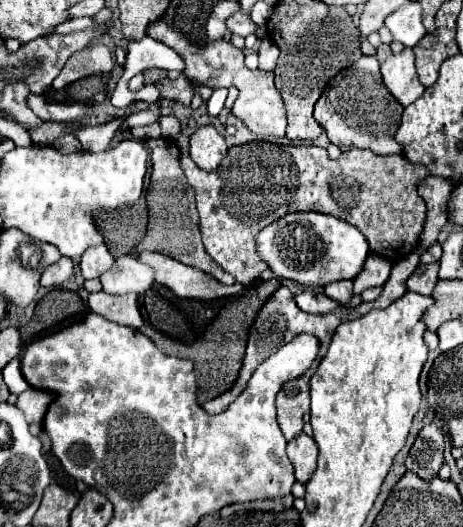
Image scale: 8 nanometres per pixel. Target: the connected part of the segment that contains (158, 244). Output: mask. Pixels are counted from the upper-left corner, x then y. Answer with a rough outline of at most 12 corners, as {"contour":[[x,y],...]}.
{"contour":[[148,138],[150,222],[138,246],[208,272],[234,276],[208,256],[194,190],[178,146]]}

